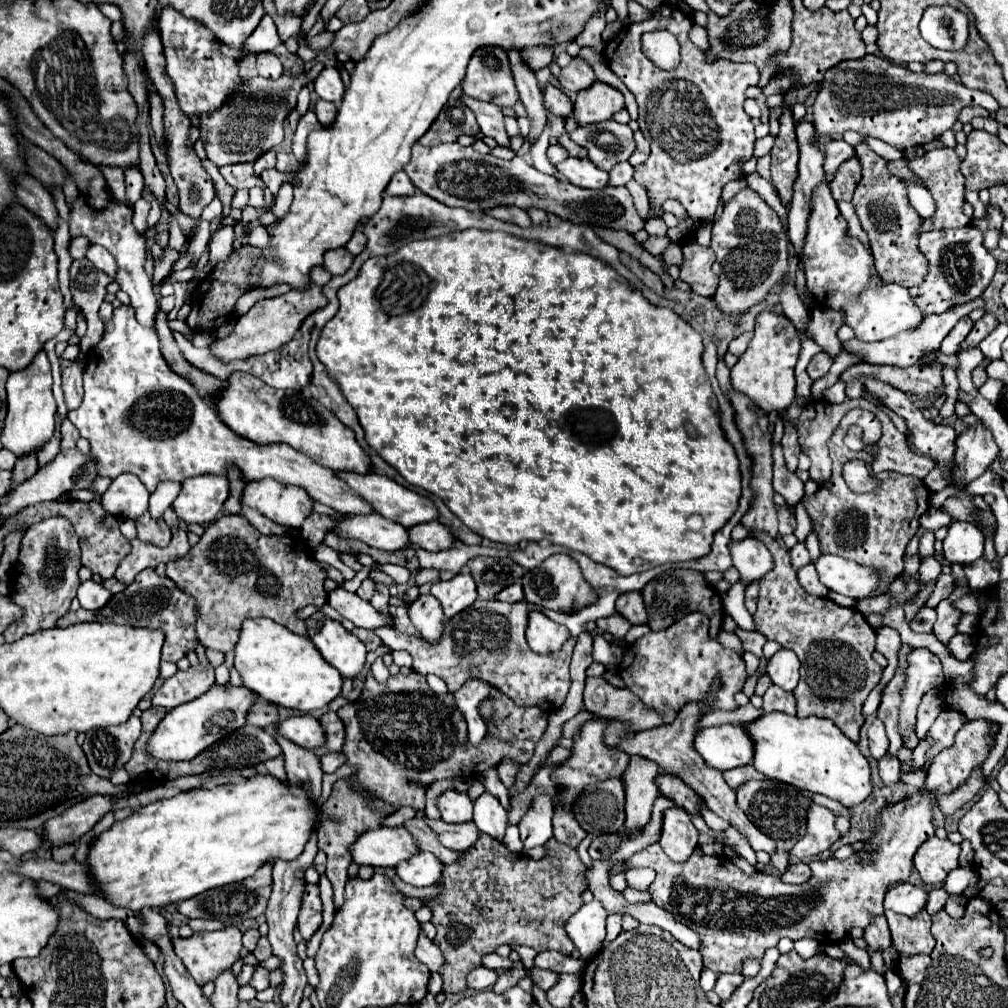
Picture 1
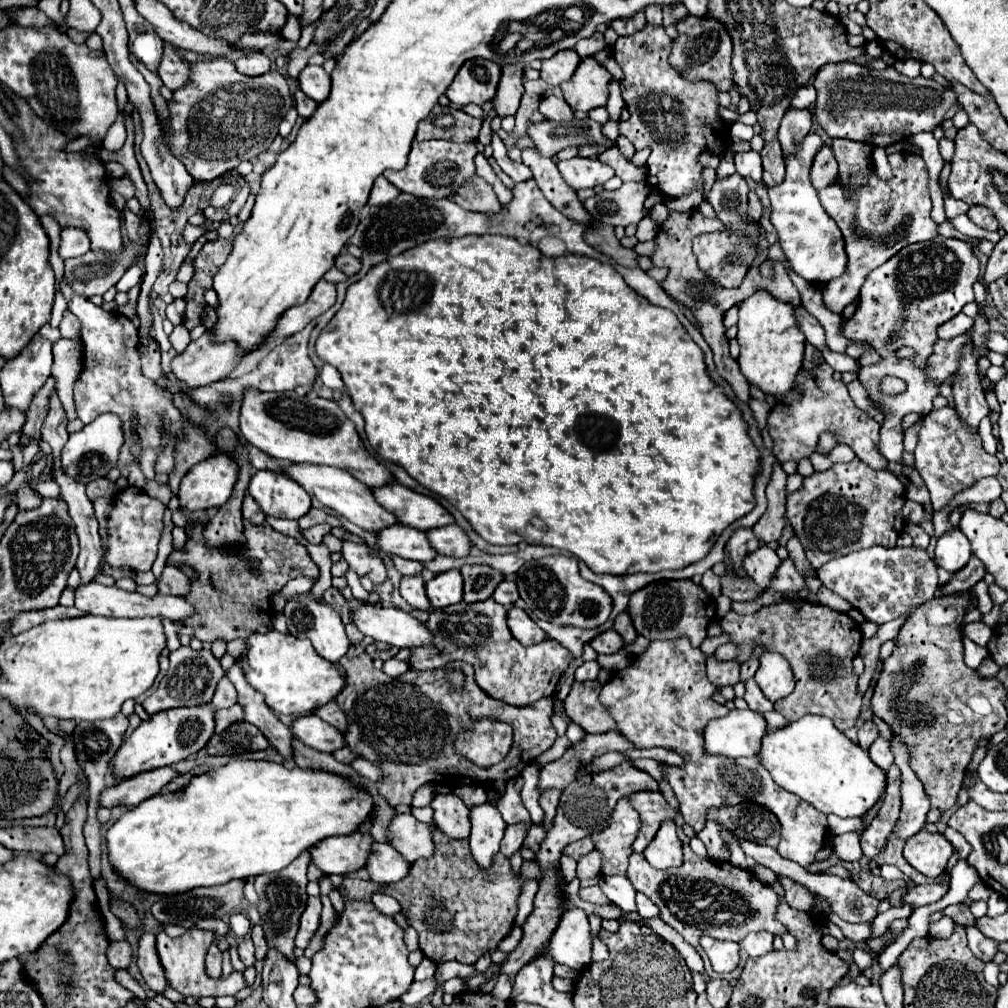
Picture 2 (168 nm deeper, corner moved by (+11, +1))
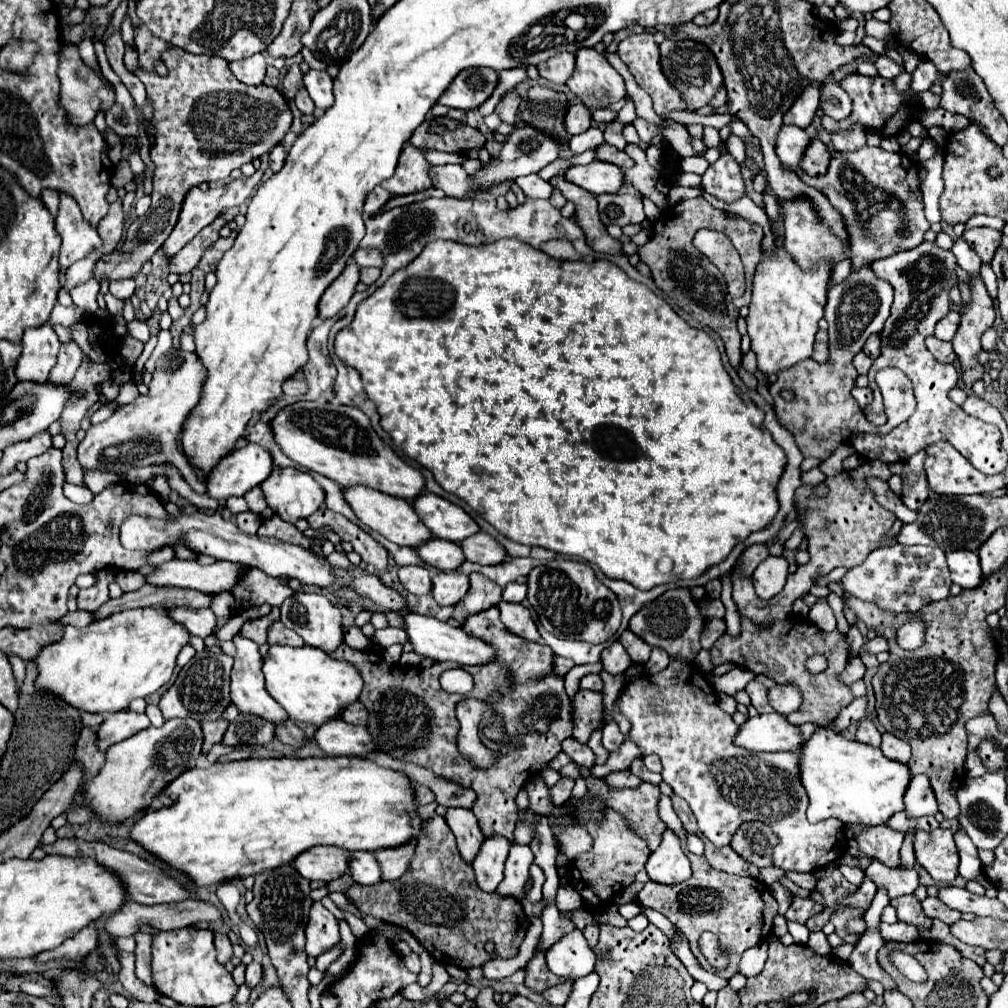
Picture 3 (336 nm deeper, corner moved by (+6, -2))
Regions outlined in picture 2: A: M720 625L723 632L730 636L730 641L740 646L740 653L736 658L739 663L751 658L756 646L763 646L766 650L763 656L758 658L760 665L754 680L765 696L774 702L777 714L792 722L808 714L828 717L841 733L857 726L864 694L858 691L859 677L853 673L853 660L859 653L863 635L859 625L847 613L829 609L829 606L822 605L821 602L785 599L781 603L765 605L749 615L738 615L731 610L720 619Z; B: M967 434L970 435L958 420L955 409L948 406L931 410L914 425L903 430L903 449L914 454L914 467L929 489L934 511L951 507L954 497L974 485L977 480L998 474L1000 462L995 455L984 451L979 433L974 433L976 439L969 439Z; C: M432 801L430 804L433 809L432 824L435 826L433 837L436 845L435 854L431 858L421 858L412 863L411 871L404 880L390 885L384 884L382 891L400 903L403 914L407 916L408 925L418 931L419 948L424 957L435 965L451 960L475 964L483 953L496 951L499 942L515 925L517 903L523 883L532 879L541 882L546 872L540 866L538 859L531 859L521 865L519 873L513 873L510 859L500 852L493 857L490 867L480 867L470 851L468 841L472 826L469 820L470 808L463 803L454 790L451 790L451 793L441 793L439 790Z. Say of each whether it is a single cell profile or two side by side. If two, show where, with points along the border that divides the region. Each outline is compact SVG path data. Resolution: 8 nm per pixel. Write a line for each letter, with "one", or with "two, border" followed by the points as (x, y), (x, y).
A: two, border (766, 651), (776, 651), (785, 658), (795, 682), (793, 689), (787, 696), (774, 702)
B: two, border (922, 417), (921, 429), (917, 435), (914, 453)
C: two, border (435, 828), (438, 828), (449, 837), (467, 838)

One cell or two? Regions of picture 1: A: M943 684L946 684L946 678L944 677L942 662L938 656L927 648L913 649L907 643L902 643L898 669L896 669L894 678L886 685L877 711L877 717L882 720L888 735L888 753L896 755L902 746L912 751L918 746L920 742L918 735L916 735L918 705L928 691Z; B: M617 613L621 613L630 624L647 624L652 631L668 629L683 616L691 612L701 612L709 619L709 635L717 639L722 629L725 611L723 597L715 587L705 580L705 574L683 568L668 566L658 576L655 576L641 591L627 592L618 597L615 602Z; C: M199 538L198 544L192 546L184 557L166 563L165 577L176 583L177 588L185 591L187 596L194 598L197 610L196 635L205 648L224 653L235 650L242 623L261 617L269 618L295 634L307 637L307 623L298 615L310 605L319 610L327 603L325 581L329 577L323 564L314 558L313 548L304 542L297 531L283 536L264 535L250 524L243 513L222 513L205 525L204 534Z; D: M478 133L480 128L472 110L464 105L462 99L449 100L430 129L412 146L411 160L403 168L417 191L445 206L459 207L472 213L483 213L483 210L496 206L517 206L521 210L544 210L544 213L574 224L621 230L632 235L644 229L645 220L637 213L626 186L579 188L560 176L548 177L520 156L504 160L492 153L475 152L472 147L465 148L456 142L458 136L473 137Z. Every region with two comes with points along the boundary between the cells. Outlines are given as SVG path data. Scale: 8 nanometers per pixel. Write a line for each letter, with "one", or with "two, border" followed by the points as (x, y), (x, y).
A: two, border (913, 650), (905, 658), (904, 681), (899, 691), (900, 702), (897, 729), (903, 745)
B: two, border (641, 591), (640, 595), (645, 607), (647, 623)
C: one
D: two, border (455, 142), (443, 142), (435, 145), (418, 143)

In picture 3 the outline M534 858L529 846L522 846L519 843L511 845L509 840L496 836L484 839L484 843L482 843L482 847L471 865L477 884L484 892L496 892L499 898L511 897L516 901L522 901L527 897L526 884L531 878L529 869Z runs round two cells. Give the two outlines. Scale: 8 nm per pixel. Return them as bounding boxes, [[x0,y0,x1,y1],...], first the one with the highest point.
[[473,837,511,893],[495,843,534,901]]

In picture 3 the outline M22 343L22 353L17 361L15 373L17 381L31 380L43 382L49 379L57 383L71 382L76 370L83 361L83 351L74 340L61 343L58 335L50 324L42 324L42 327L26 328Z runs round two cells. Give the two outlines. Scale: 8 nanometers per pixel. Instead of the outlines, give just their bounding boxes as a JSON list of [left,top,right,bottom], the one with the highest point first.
[[15,323,61,381],[49,340,83,383]]

